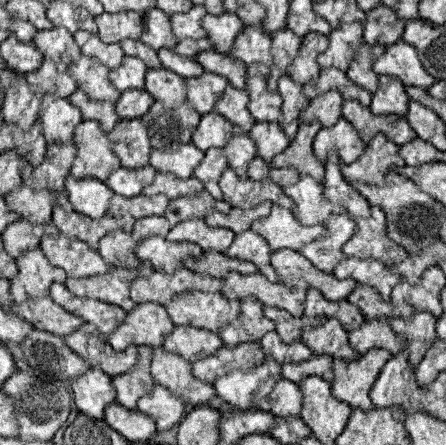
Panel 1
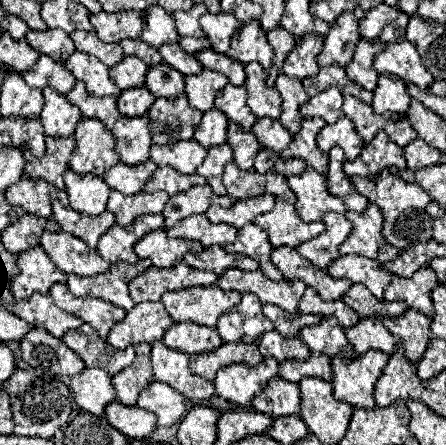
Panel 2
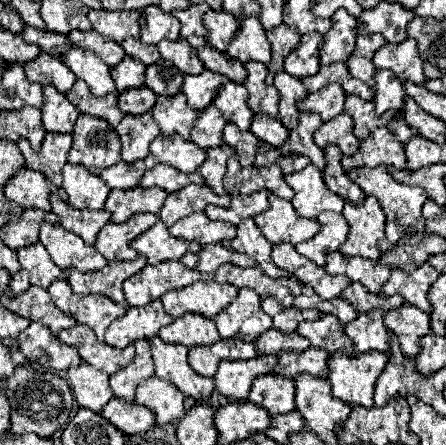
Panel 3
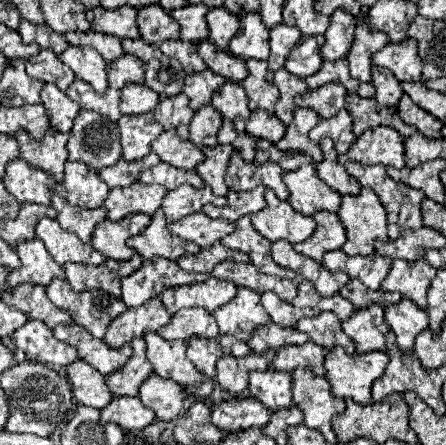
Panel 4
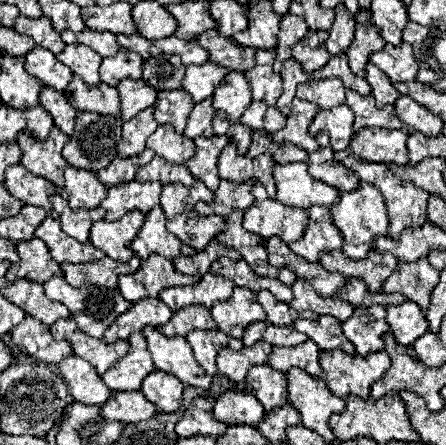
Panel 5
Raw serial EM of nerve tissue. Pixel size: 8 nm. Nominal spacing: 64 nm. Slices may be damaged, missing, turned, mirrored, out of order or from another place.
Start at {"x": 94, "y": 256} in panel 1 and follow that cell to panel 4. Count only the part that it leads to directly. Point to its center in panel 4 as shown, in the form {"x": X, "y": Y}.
{"x": 64, "y": 247}

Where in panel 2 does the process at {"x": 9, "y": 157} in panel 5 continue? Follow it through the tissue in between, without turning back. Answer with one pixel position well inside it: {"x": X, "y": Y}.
{"x": 6, "y": 168}

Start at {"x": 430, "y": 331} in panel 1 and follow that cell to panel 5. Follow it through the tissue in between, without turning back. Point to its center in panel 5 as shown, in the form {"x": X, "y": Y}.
{"x": 409, "y": 323}

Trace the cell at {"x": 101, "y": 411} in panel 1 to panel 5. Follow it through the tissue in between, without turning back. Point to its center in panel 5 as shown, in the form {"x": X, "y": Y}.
{"x": 87, "y": 386}

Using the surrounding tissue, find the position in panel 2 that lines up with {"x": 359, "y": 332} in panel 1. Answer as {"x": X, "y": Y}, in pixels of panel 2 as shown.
{"x": 357, "y": 333}

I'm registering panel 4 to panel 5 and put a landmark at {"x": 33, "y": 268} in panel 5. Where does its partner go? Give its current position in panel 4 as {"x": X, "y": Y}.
{"x": 32, "y": 268}

